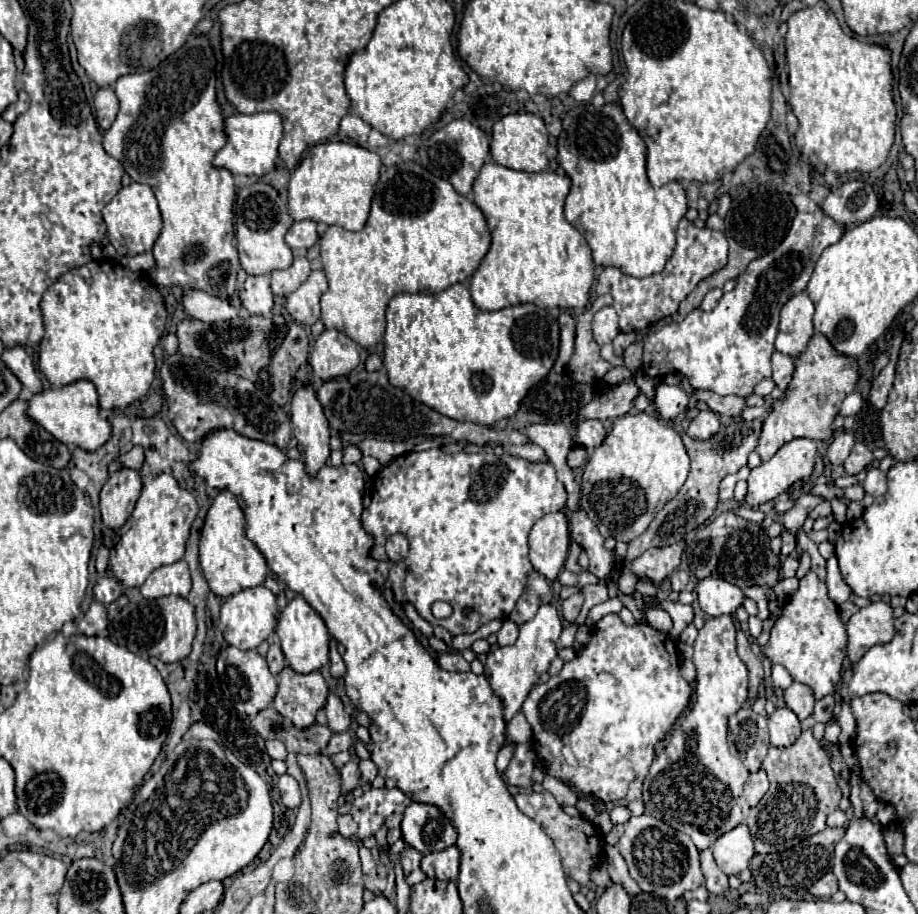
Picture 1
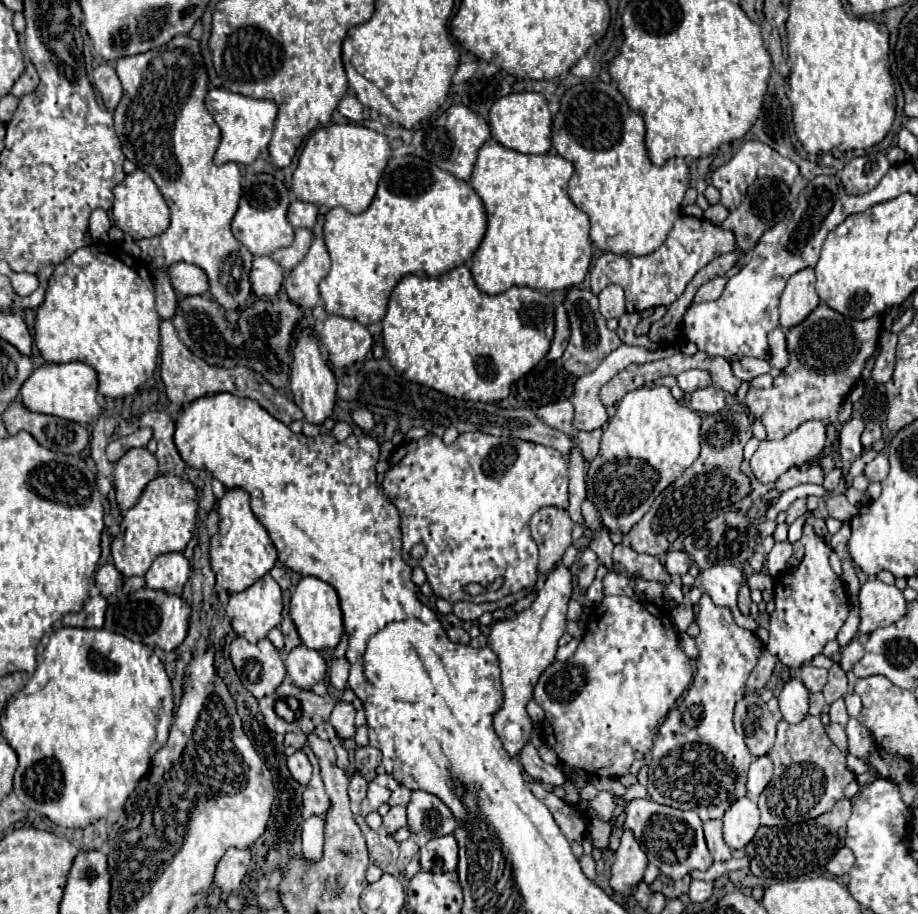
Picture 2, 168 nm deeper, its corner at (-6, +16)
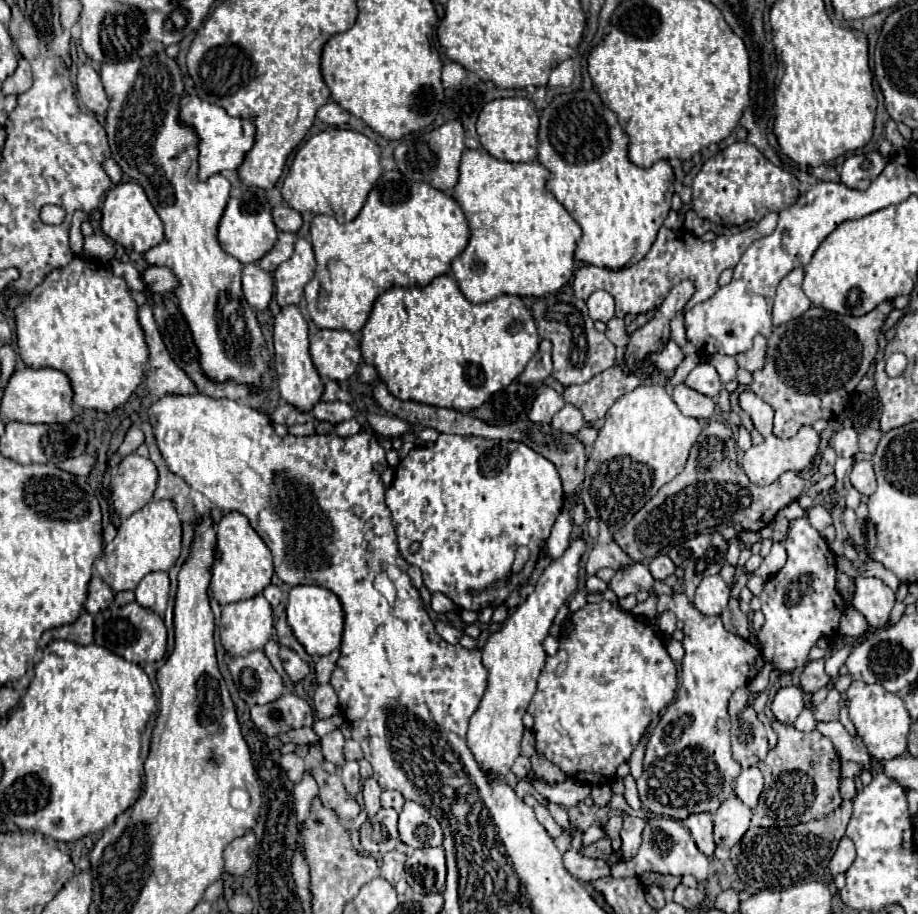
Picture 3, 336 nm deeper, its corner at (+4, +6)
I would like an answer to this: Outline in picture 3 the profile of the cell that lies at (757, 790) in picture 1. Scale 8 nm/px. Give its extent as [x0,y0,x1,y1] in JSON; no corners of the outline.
[734,766,762,808]

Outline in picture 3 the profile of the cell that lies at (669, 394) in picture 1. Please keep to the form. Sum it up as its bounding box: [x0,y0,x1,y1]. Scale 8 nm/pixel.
[686,362,722,398]

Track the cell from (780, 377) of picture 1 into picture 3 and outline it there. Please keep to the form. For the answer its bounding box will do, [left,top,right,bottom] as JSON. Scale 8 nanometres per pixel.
[736,336,766,372]

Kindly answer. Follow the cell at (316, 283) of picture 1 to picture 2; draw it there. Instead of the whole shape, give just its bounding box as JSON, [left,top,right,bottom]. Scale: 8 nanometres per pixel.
[284,238,330,308]

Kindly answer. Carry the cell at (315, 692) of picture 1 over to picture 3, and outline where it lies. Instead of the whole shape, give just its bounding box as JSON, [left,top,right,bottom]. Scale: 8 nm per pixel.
[280,646,308,682]

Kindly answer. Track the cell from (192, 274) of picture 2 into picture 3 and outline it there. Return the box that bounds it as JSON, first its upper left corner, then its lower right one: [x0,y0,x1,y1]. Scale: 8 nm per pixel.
[142,266,178,294]

